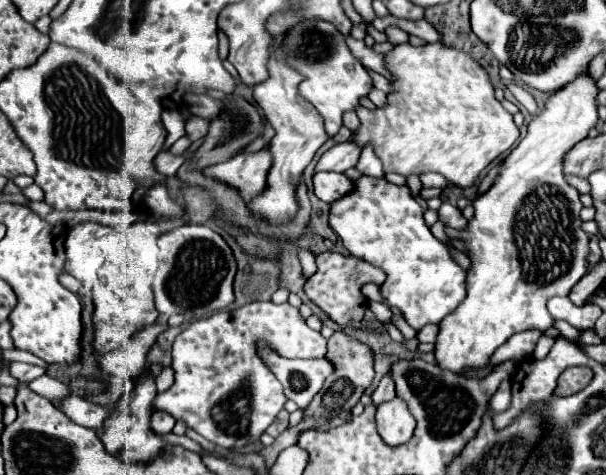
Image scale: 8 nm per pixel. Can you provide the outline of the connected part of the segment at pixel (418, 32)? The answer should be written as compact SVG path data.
M387 16L383 18L383 26L375 26L377 30L385 30L389 24L395 24L399 26L401 30L405 30L407 34L413 34L413 36L419 36L423 38L425 42L441 42L441 34L427 22L427 20L399 20L395 16Z

